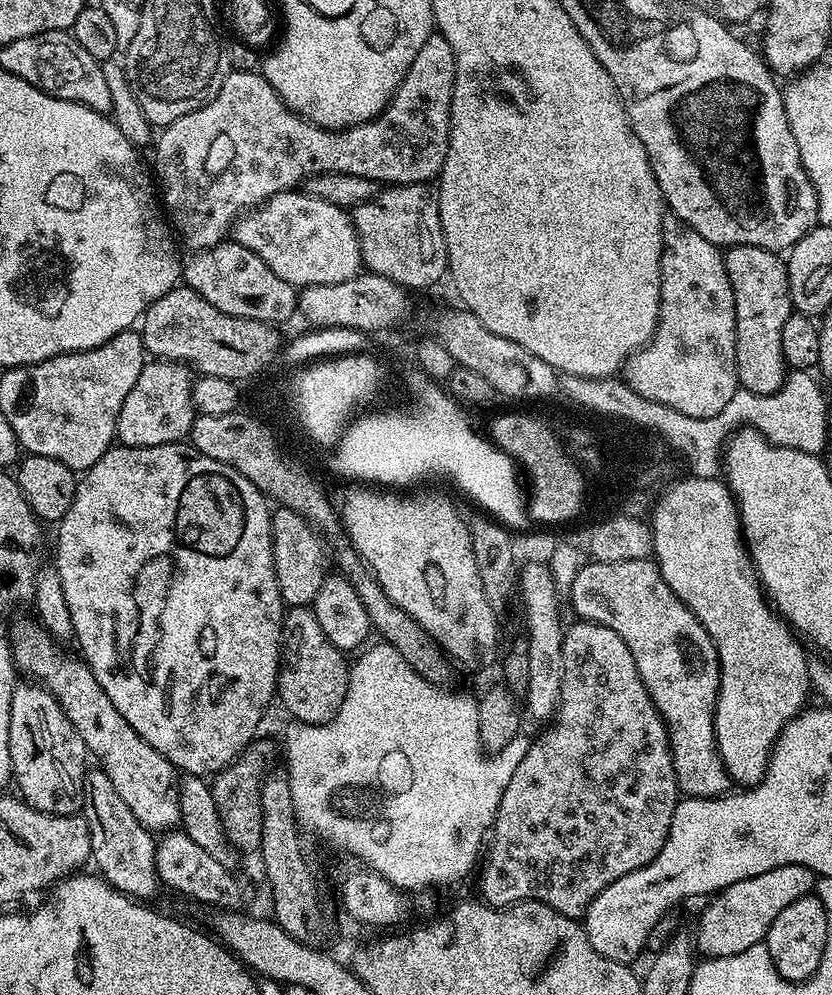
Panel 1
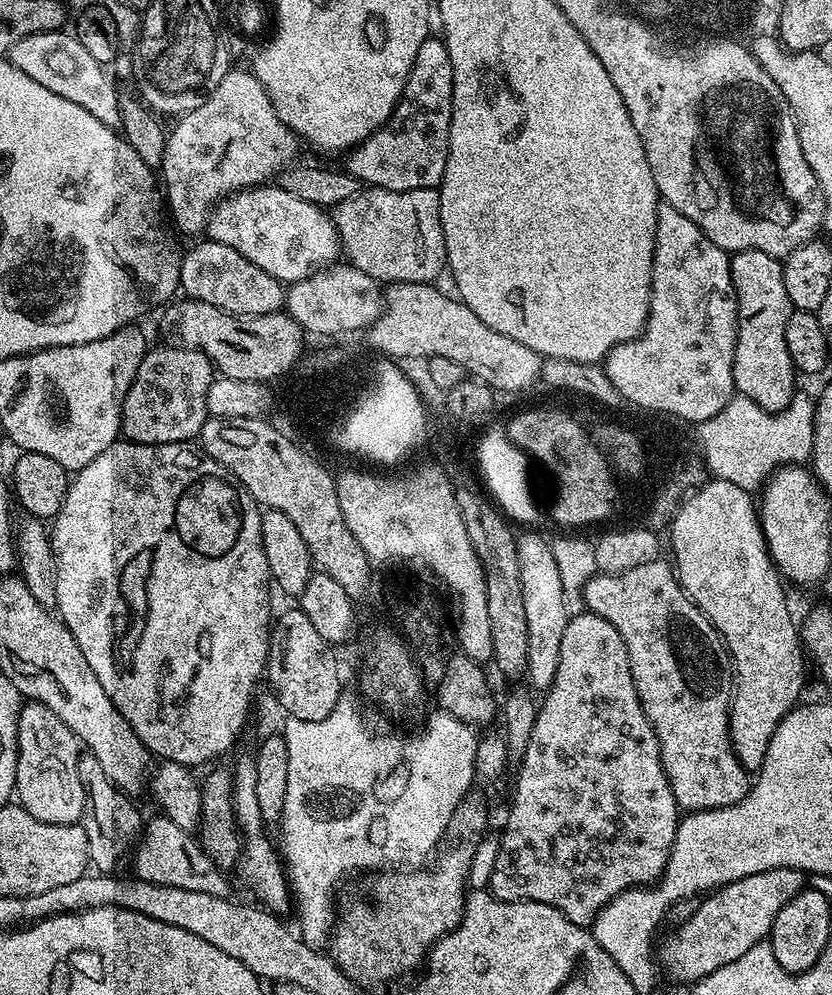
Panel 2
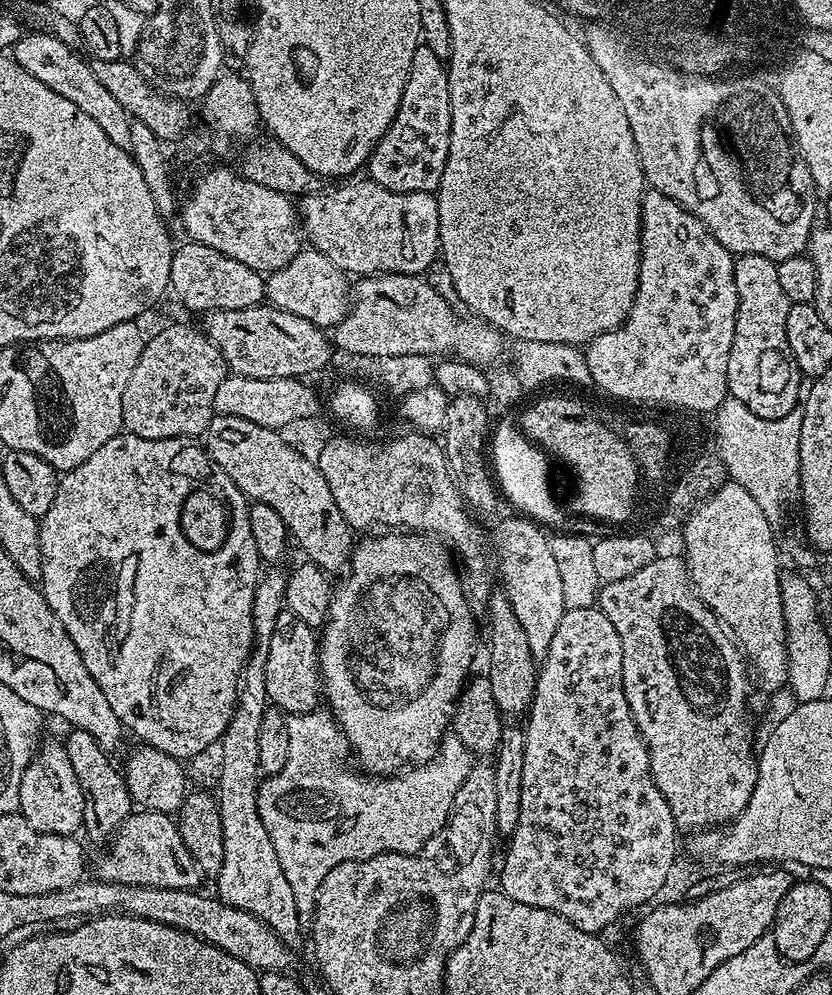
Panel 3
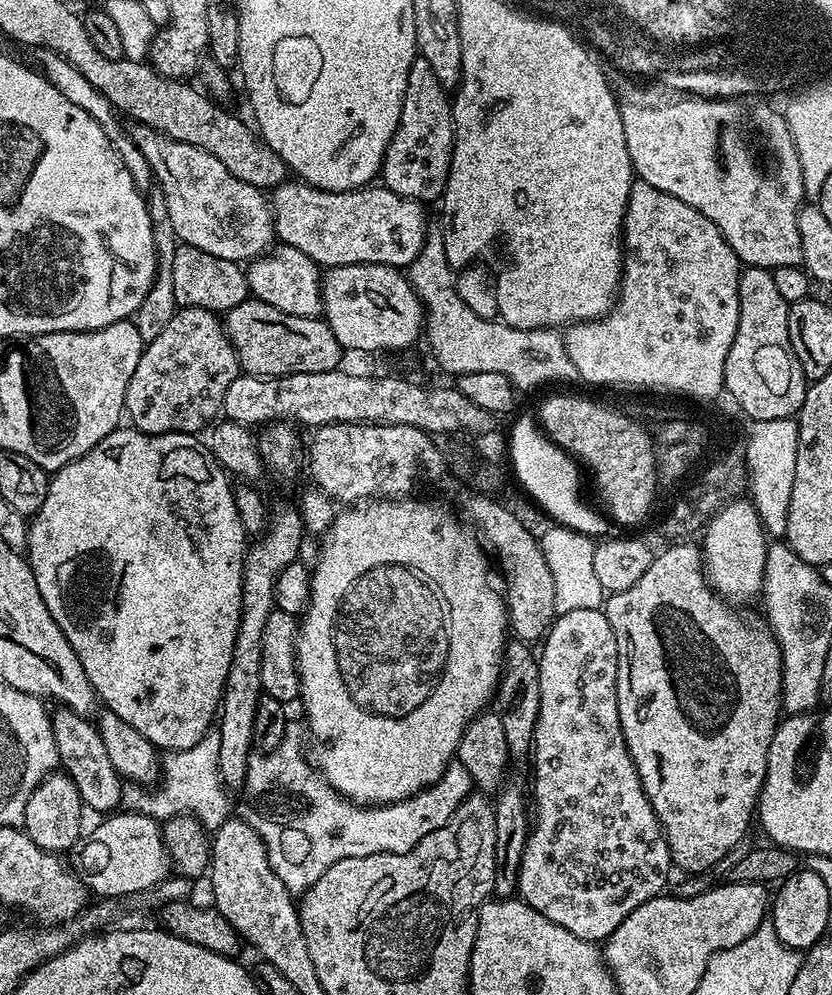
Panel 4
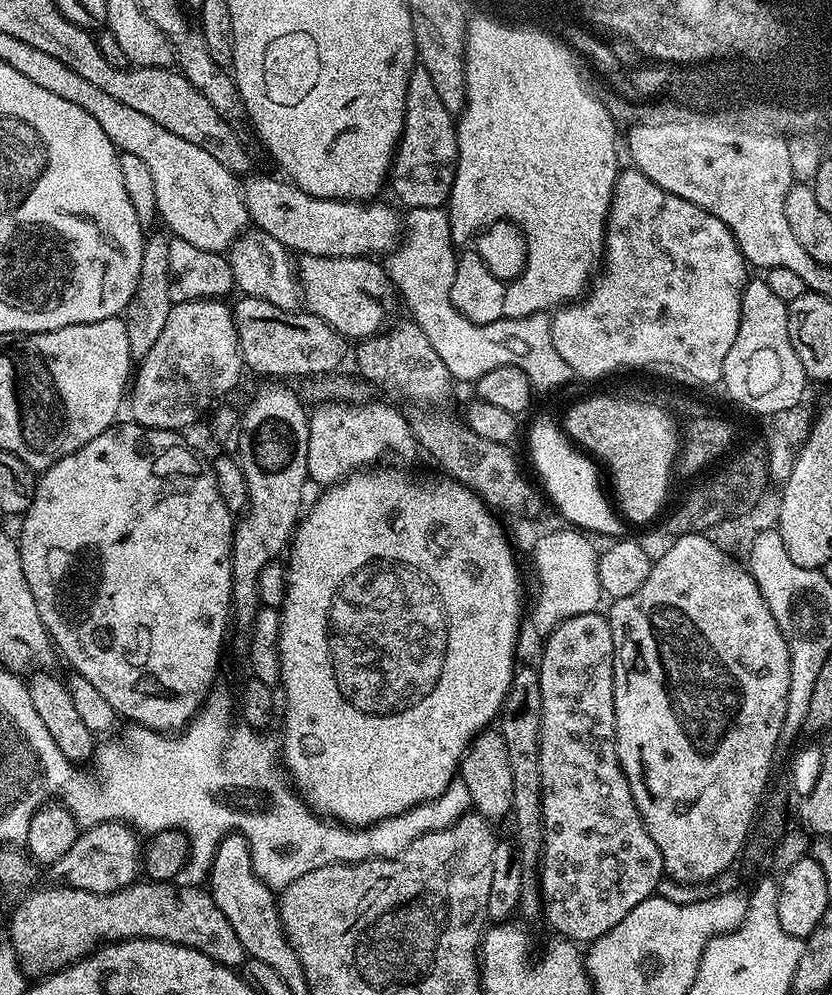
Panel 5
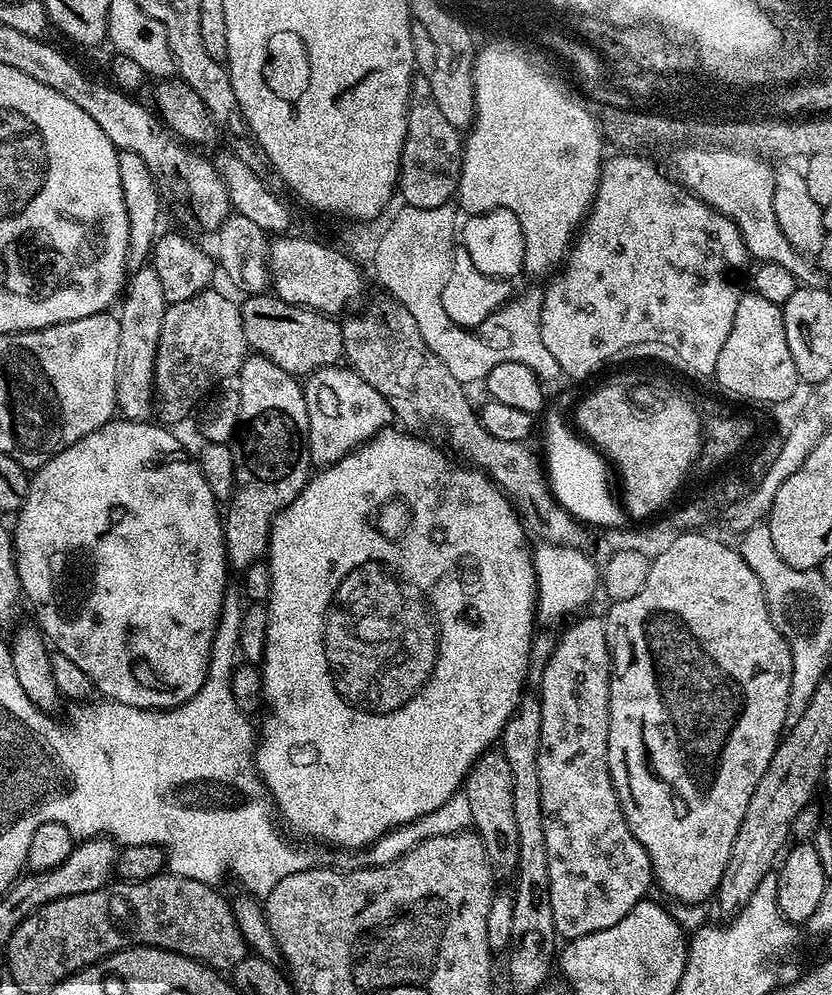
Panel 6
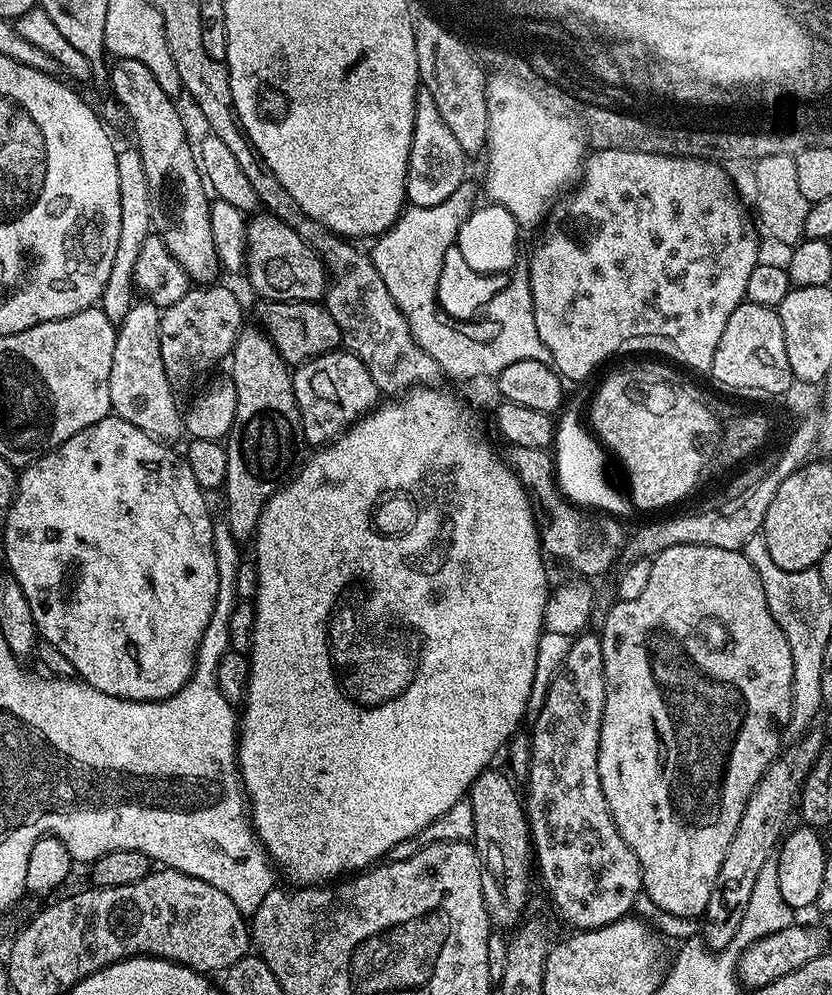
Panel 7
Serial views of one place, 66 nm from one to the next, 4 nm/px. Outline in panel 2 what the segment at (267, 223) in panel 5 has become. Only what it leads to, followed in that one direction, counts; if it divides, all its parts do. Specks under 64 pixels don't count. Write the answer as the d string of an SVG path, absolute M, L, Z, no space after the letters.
M368 186L337 204L330 215L336 224L343 259L381 285L431 284L440 271L445 271L448 255L440 221L440 194L435 188L395 192Z

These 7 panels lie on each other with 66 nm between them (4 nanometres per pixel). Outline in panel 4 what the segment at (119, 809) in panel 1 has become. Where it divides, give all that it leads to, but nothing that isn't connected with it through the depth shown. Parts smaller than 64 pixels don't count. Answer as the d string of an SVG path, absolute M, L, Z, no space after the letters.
M60 706L51 713L52 733L56 747L56 759L63 775L74 782L81 801L88 804L100 814L108 814L119 809L122 804L122 777L116 772L106 748L102 744L97 725L91 719L71 712L69 708Z

